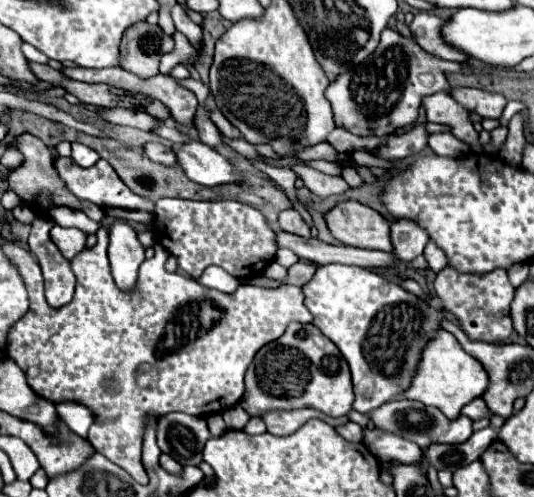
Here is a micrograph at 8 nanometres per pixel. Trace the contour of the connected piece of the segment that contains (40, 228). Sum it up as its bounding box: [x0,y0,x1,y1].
[28,217,74,307]

